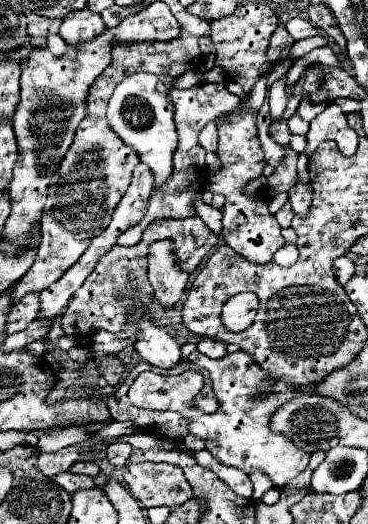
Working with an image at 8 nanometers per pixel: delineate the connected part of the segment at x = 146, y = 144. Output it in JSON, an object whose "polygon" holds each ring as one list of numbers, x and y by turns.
{"polygon":[[135,73,127,77,123,83,117,85,109,107,107,107,107,119,111,129,129,145,133,147,141,161,151,167,155,175,155,185,161,187,173,171,173,151,177,147,177,131,173,123,173,105,169,99,169,93,157,93,157,83,165,83,167,87,175,83,173,77,163,75,151,75,151,73]]}

